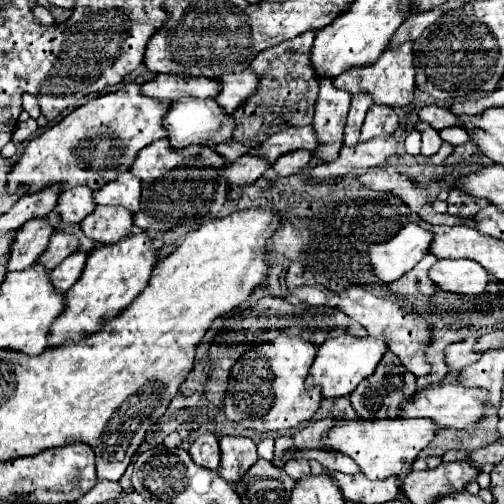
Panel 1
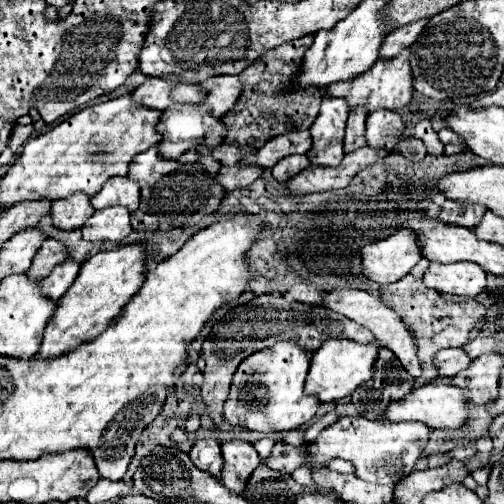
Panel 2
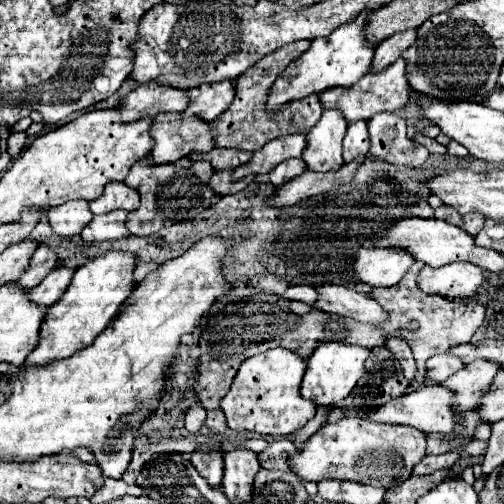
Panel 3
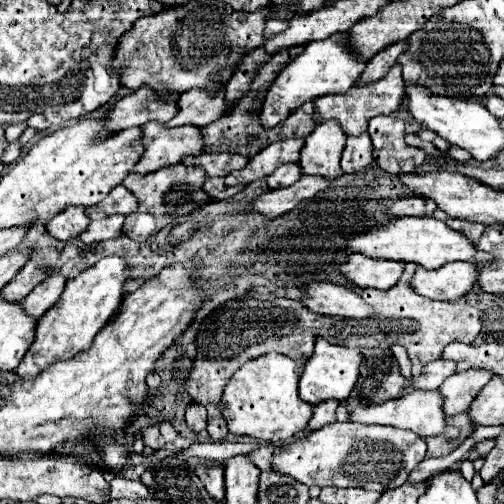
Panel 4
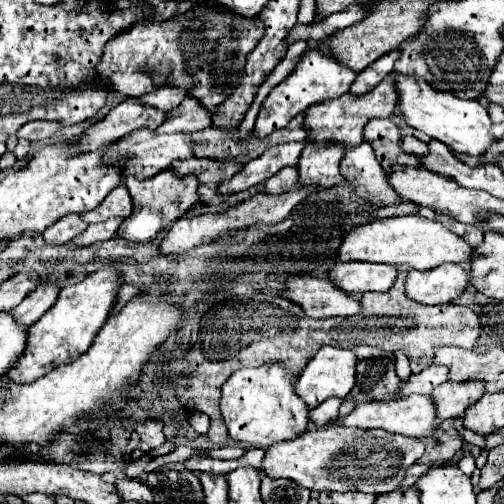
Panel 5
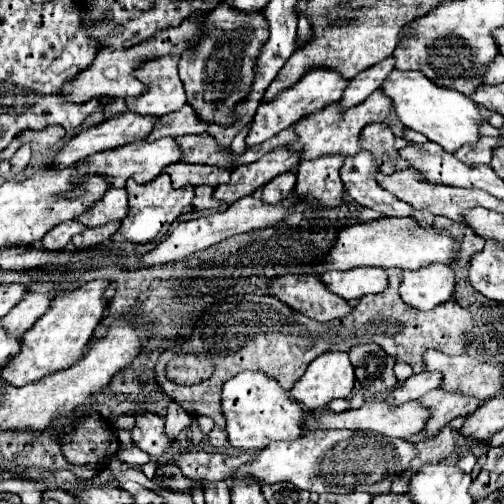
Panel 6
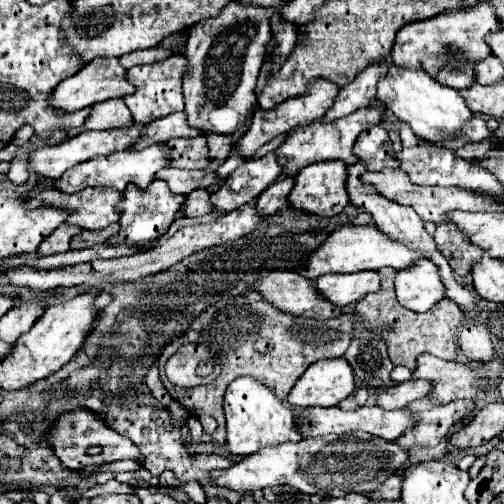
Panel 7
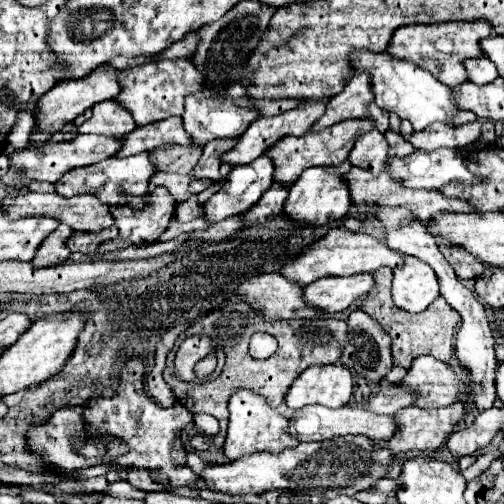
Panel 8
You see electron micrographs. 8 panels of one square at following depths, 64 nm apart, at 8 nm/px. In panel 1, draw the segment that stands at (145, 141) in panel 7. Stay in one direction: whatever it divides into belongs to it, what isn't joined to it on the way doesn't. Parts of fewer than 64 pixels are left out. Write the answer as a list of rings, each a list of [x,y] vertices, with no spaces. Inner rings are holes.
[[[250,68],[242,72],[234,72],[234,74],[224,72],[222,76],[218,76],[218,82],[222,84],[222,88],[214,100],[228,114],[232,114],[258,88],[258,80]]]

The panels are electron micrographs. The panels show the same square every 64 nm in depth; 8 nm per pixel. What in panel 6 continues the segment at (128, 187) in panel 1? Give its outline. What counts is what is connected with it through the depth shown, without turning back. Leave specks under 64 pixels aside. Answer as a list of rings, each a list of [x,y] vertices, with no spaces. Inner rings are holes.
[[[108,188],[108,192],[84,214],[80,214],[76,220],[88,228],[104,226],[114,220],[122,220],[128,214],[128,194],[126,190],[116,190]]]

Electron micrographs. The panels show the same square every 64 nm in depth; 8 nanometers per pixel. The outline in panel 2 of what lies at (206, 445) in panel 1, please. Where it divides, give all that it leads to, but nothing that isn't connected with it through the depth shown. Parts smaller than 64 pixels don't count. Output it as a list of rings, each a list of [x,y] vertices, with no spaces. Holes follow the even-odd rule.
[[[198,440],[192,450],[190,450],[190,460],[194,462],[196,468],[208,472],[216,480],[220,480],[222,472],[222,452],[220,444],[216,440]]]

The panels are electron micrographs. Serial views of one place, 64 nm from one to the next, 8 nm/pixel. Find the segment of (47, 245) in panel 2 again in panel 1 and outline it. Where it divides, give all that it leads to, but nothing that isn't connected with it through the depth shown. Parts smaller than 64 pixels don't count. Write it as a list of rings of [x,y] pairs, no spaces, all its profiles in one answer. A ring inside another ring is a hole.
[[[56,232],[56,234],[52,234],[52,238],[50,238],[50,242],[48,242],[48,246],[46,246],[46,250],[40,254],[40,258],[38,258],[36,262],[42,264],[46,270],[52,270],[52,268],[56,268],[64,258],[68,258],[76,248],[78,248],[76,236]]]

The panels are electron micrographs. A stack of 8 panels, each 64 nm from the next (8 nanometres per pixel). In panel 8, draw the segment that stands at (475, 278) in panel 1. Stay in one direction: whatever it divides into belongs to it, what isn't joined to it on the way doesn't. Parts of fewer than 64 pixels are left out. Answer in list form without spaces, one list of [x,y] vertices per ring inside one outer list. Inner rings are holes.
[[[404,256],[404,266],[394,270],[394,304],[406,312],[424,312],[438,294],[438,280],[432,268],[422,260]]]

